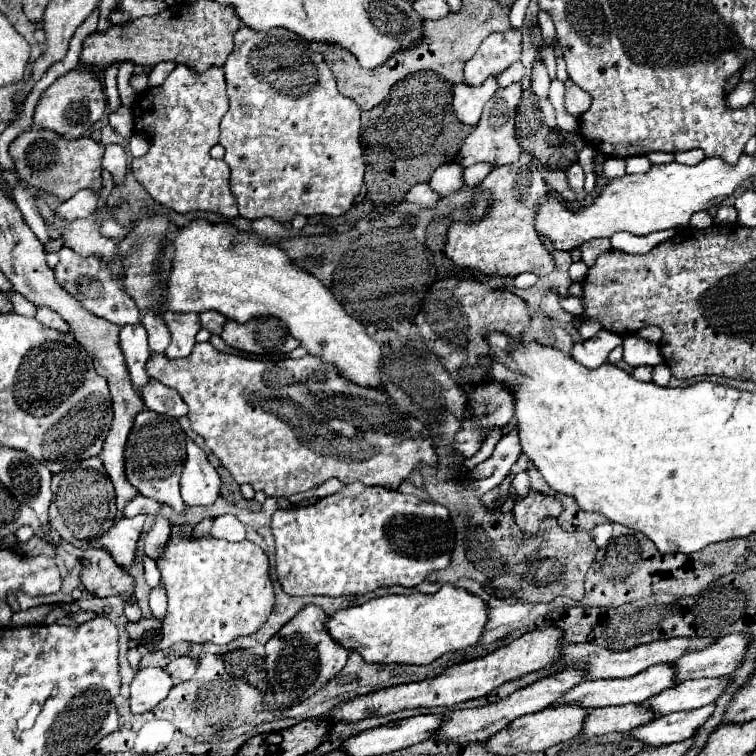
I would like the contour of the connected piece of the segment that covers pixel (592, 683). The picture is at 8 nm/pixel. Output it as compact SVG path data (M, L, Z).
M655 664L651 668L647 668L645 672L639 672L637 676L629 676L629 678L611 678L611 680L585 680L577 686L573 686L571 690L565 692L565 696L561 696L553 706L561 706L561 704L575 704L581 708L597 708L597 706L621 706L621 704L629 704L629 702L643 702L649 696L655 696L657 692L661 692L663 688L671 688L675 686L673 680L673 670L669 664Z

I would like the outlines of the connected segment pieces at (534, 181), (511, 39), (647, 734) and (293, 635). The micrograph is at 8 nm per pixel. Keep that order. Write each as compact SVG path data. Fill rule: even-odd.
M523 152L517 162L493 168L475 188L491 194L487 212L477 222L451 222L443 250L445 256L451 258L457 268L479 270L485 276L519 276L523 272L535 276L551 274L555 270L555 260L535 230L539 202L547 196L537 160Z
M507 30L507 32L493 32L489 34L475 56L471 56L465 66L465 82L471 86L481 84L491 74L501 74L511 62L519 60L521 54L521 32Z
M713 704L699 708L699 710L687 710L687 712L673 712L669 716L655 718L647 724L641 724L627 732L627 738L631 742L641 742L649 746L663 746L687 740L695 734L695 730L709 718L713 712Z
M307 604L265 644L267 676L279 704L293 706L309 698L345 666L349 650L331 640L327 620L329 614L323 608Z

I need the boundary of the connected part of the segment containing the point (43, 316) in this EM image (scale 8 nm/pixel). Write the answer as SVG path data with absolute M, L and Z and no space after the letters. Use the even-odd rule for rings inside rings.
M35 306L35 318L45 324L45 326L51 326L53 330L59 330L59 332L67 332L69 330L69 324L51 308L45 308L45 306Z

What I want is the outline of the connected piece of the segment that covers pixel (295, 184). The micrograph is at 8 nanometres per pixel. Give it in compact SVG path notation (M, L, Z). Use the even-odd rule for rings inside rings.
M243 26L237 30L235 34L235 48L229 54L225 66L225 80L227 80L227 96L229 96L229 110L221 120L221 140L219 144L225 148L225 156L223 160L227 162L227 166L231 168L231 192L237 200L237 208L239 214L243 218L263 218L263 216L271 216L277 222L289 222L295 214L303 214L303 216L315 216L315 214L327 214L327 216L343 216L353 200L357 198L361 186L363 186L363 174L365 174L365 160L363 160L363 148L361 148L361 140L359 140L359 132L361 132L361 108L355 104L355 100L341 96L337 92L335 86L335 78L329 70L329 66L325 64L323 56L315 50L309 48L309 42L303 40L301 36L287 32L285 28L273 28L271 32L253 32L251 28Z

